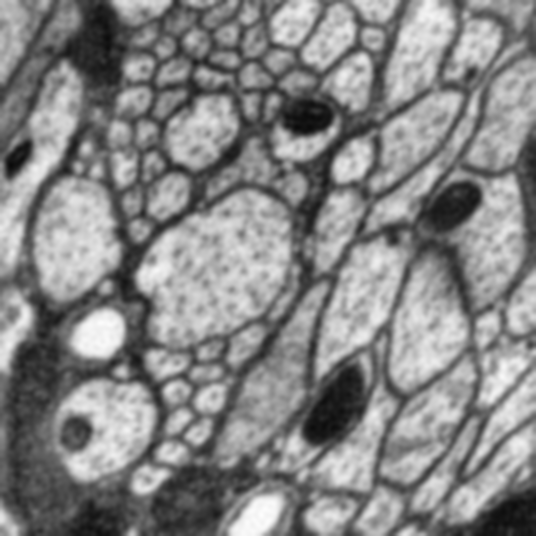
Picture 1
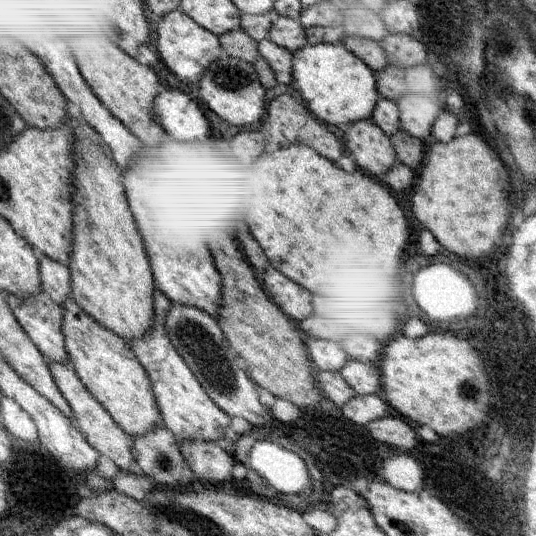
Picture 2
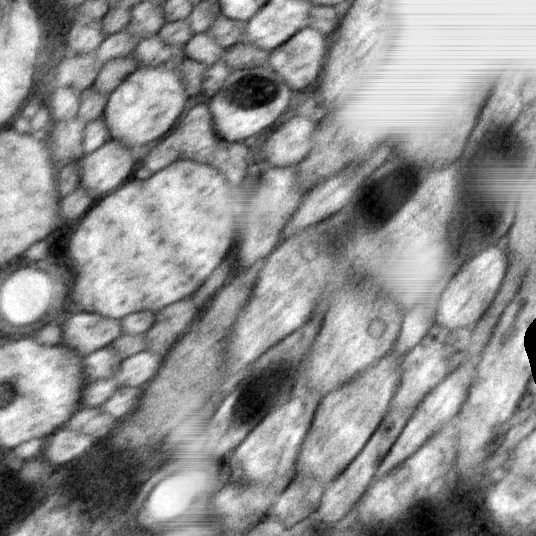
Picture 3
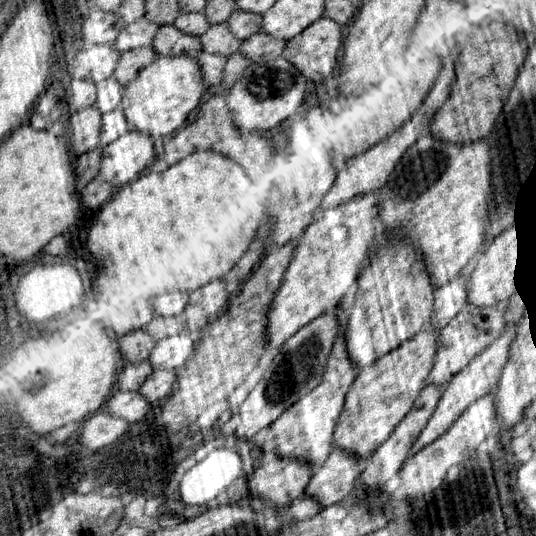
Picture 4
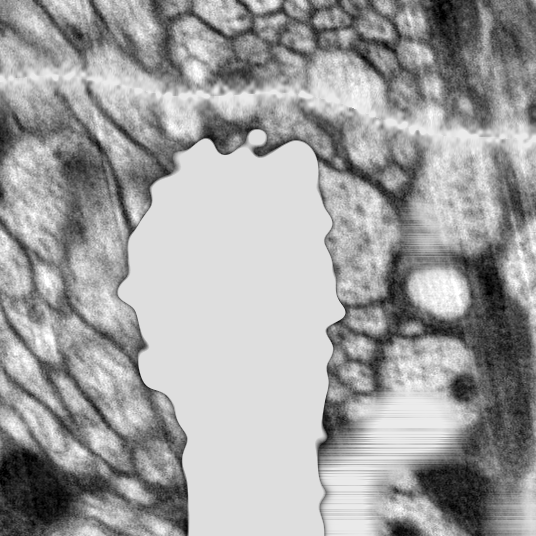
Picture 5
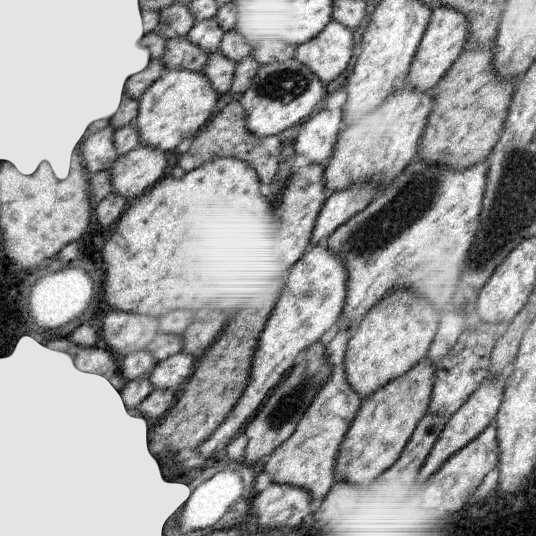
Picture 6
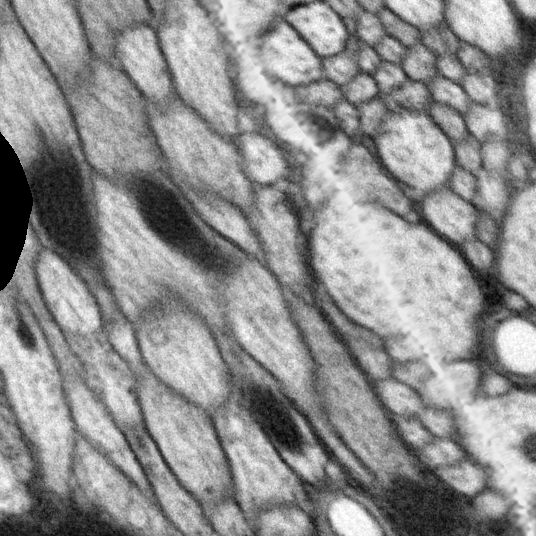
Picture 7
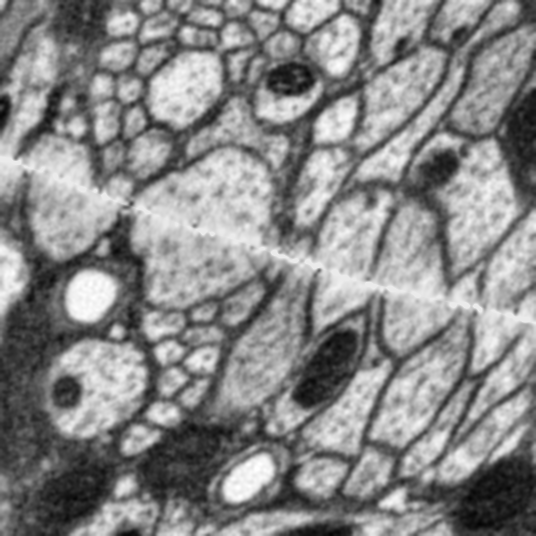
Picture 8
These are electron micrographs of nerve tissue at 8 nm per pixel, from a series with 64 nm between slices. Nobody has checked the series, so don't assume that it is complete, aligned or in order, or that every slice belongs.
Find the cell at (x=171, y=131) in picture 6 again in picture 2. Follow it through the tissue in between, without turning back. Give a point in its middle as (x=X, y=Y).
(x=337, y=89)

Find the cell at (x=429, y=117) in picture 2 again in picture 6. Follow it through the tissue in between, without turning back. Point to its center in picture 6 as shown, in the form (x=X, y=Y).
(x=99, y=154)

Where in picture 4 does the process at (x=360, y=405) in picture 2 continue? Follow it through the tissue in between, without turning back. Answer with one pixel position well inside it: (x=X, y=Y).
(x=130, y=406)

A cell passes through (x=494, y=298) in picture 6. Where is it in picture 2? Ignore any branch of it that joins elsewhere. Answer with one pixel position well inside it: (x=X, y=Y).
(x=9, y=262)

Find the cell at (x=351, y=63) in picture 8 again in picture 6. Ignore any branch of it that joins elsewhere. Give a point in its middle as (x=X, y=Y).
(x=326, y=55)

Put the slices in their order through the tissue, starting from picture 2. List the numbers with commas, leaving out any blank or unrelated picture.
2, 5, 8, 1, 4, 3, 7, 6

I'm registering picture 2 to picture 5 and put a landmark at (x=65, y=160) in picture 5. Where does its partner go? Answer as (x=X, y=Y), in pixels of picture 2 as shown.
(x=74, y=161)

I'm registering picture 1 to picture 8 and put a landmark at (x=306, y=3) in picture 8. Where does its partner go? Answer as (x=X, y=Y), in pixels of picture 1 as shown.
(x=324, y=39)

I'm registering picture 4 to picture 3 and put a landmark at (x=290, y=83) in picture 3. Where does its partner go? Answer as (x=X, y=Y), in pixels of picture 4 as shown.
(x=304, y=75)

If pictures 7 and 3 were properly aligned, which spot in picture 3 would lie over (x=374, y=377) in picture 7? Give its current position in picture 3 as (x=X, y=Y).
(x=157, y=352)

